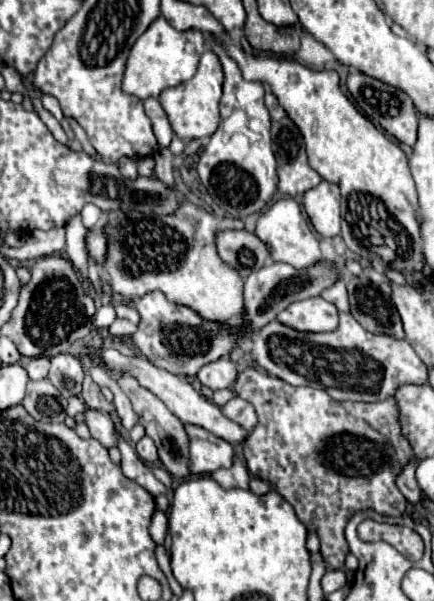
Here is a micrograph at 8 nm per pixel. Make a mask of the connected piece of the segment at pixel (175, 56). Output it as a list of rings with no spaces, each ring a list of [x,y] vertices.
[[[163,16],[155,18],[131,48],[131,54],[125,64],[123,92],[133,94],[141,100],[149,96],[157,98],[165,88],[179,86],[193,78],[203,50],[205,50],[205,38],[201,32],[197,30],[181,32],[181,30],[175,30]]]

